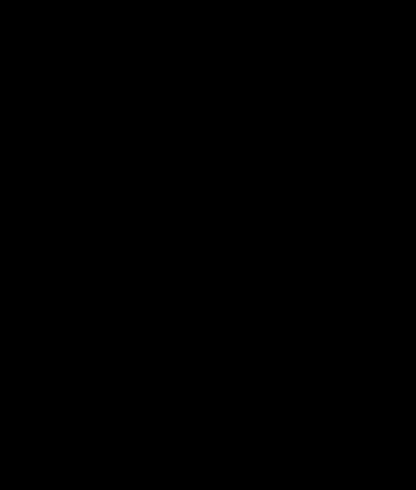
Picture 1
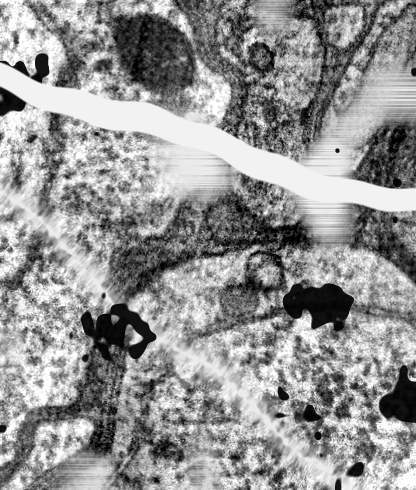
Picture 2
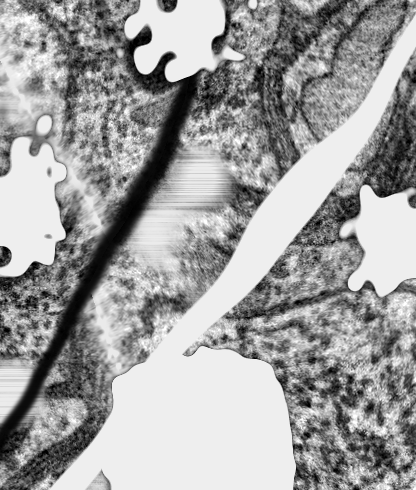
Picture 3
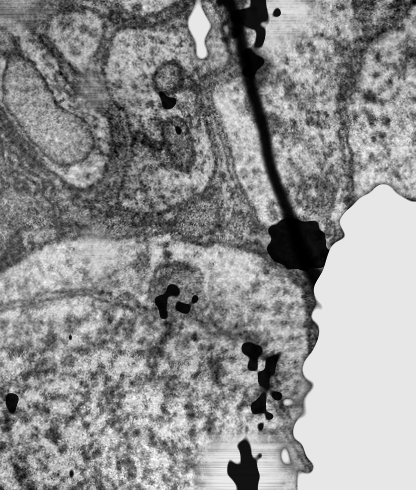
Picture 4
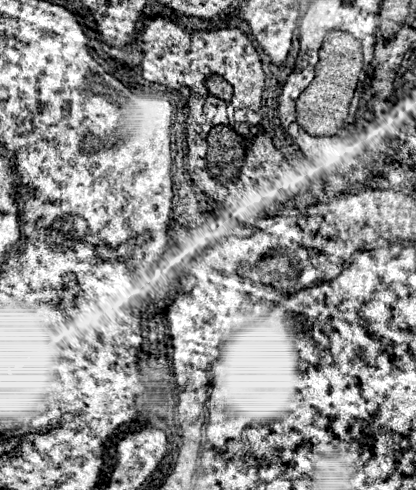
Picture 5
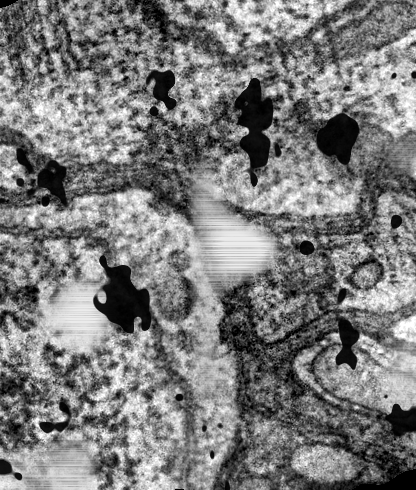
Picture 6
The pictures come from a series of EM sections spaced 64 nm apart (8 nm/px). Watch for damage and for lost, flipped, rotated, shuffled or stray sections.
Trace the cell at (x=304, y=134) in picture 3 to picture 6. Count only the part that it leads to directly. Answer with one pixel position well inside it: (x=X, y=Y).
(x=302, y=366)

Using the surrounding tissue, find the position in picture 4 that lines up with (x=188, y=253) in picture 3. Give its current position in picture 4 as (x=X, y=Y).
(x=207, y=282)

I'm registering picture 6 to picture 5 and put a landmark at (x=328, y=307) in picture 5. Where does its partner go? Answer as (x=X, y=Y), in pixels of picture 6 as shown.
(x=137, y=352)

